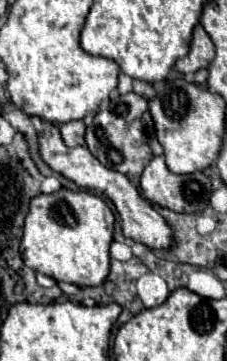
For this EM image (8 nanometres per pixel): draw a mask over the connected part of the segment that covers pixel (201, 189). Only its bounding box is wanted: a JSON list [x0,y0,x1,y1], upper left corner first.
[141,157,211,213]

